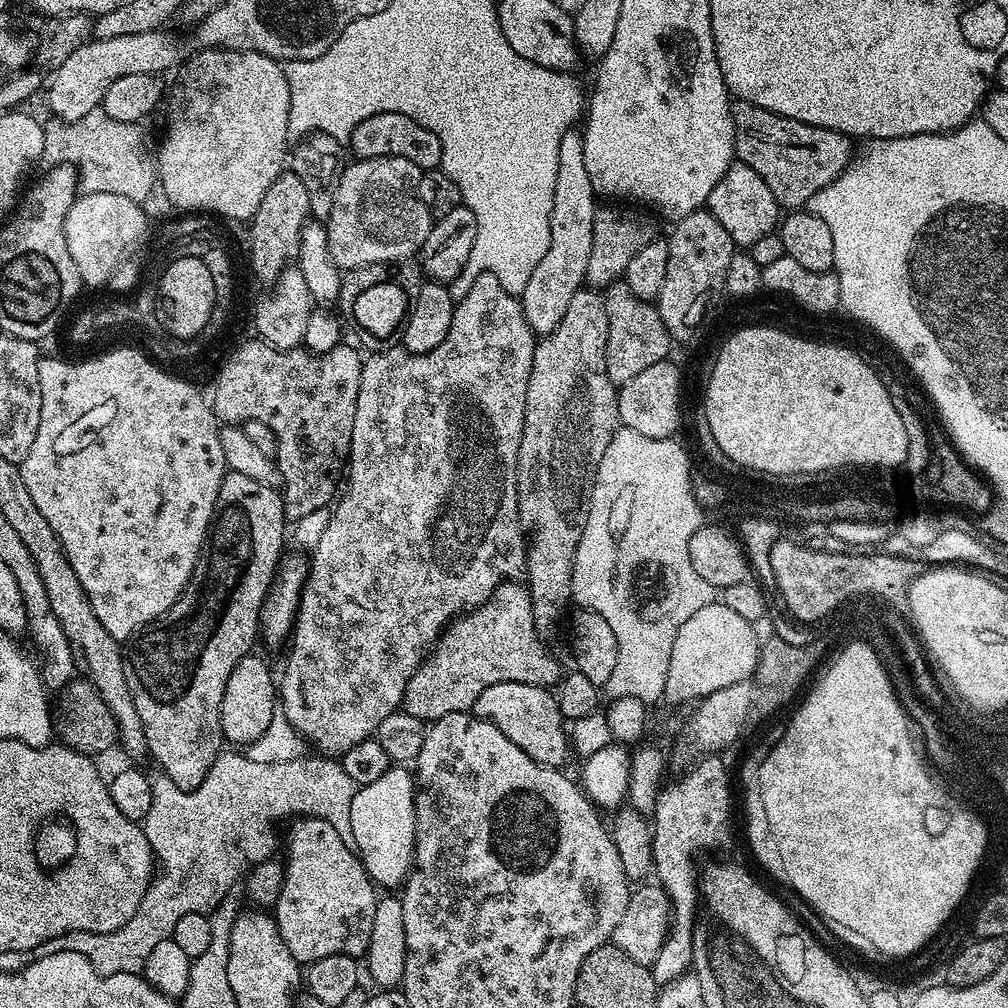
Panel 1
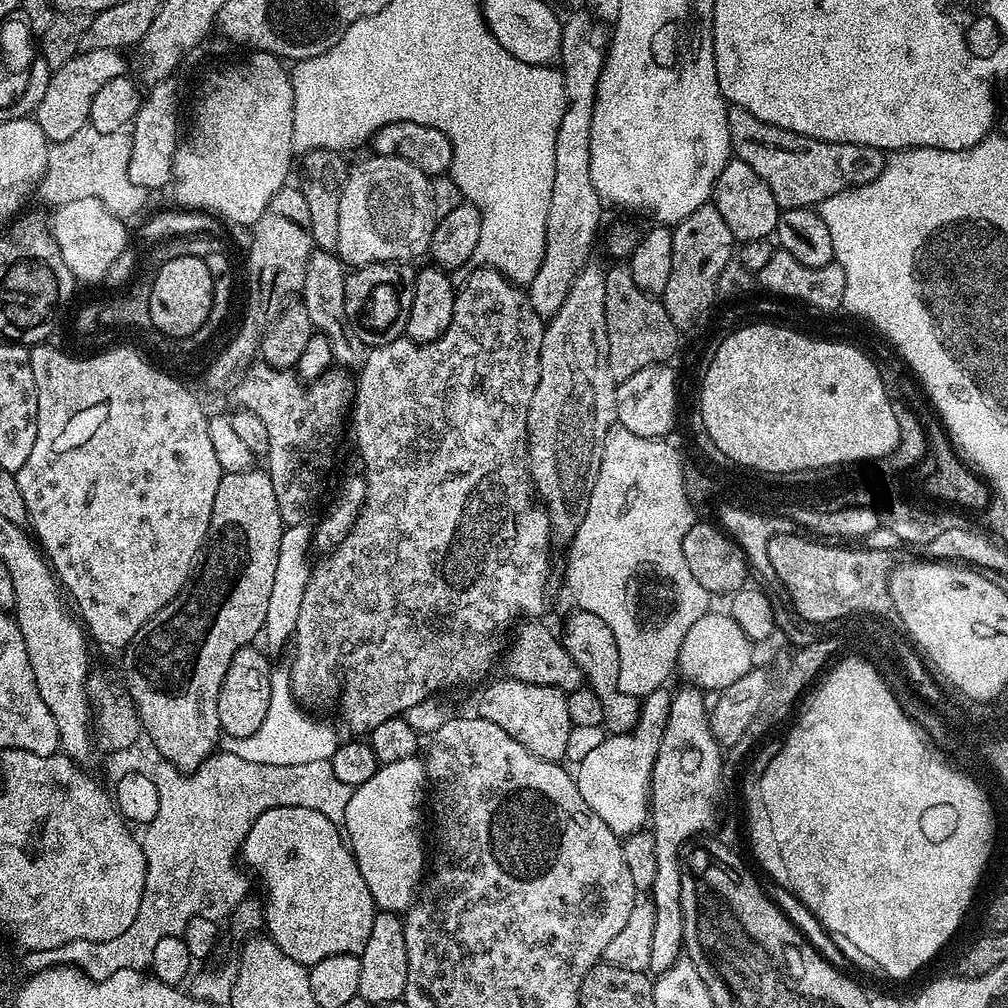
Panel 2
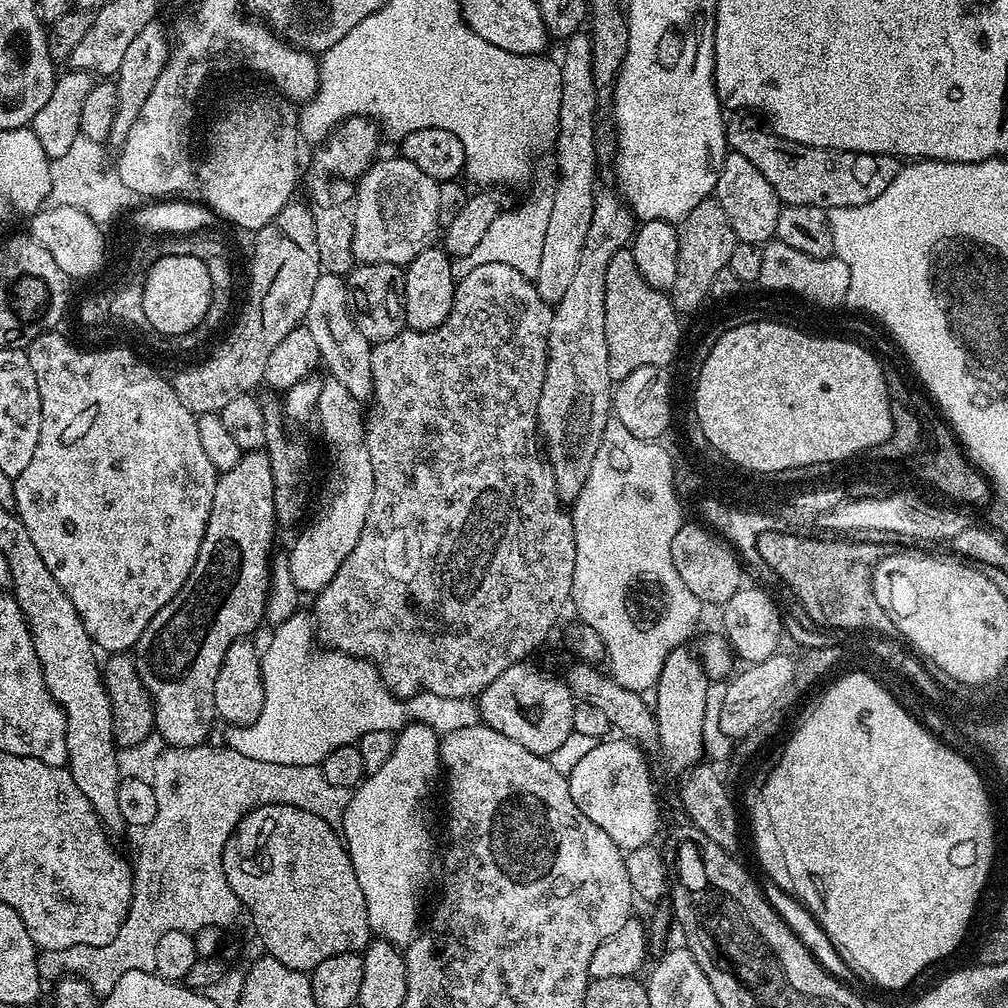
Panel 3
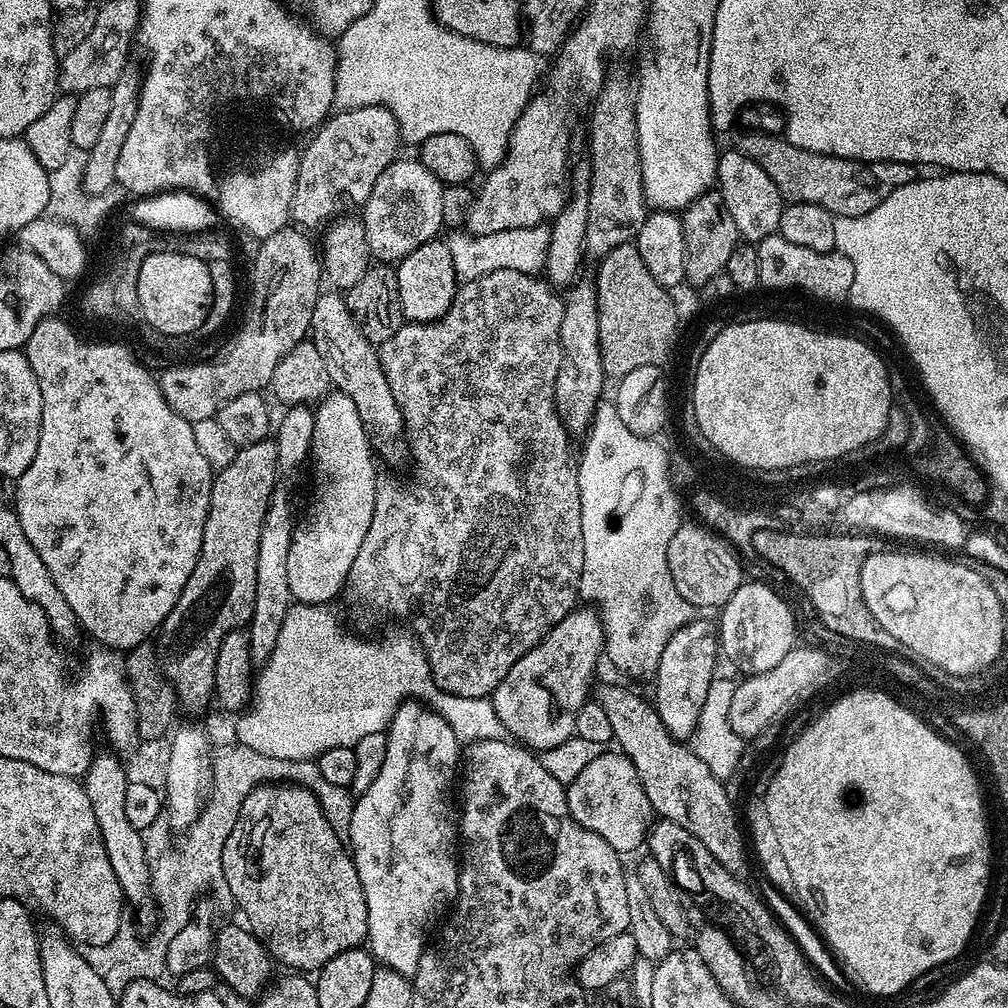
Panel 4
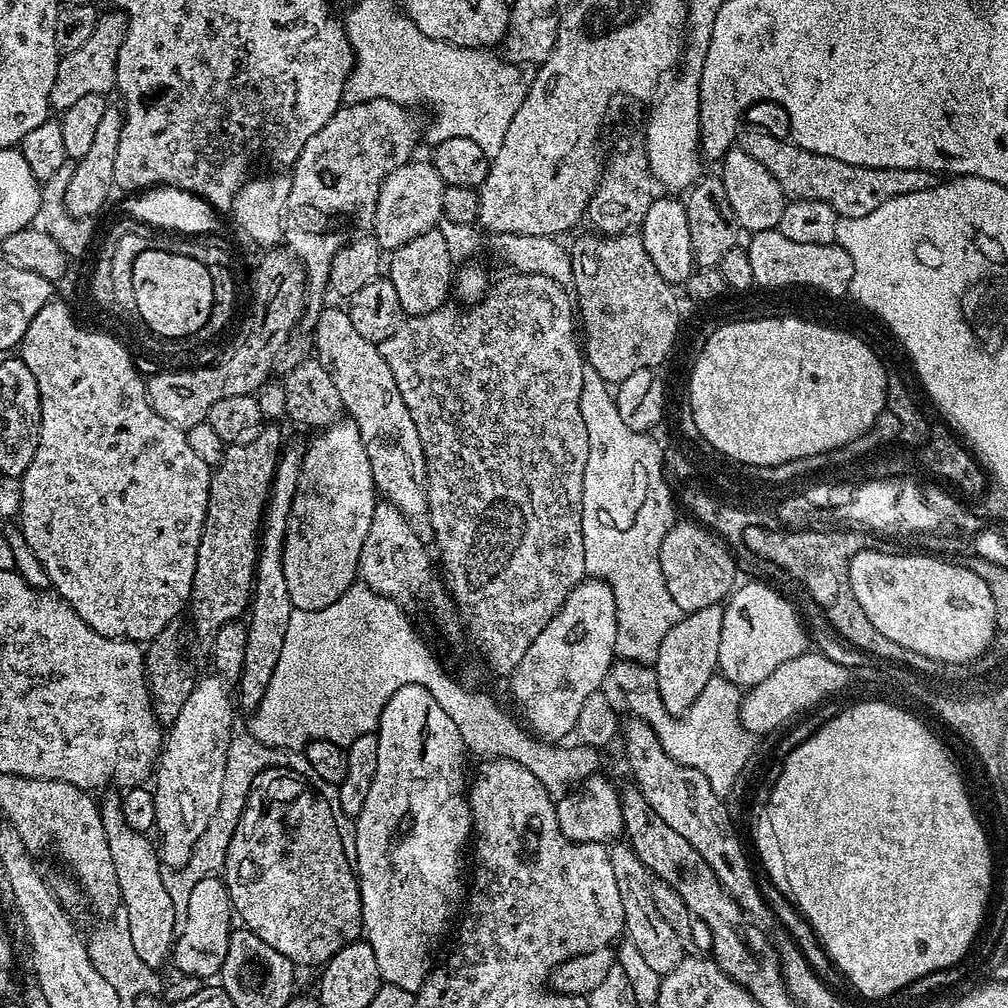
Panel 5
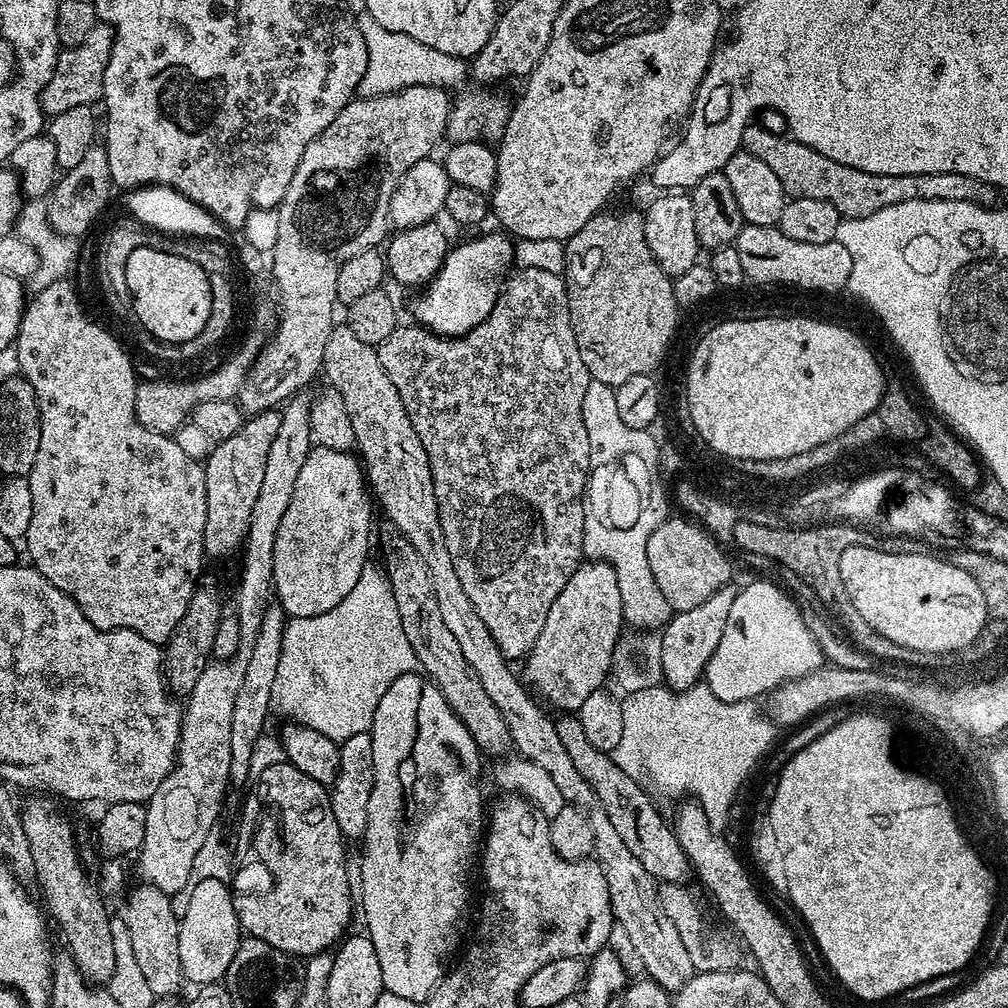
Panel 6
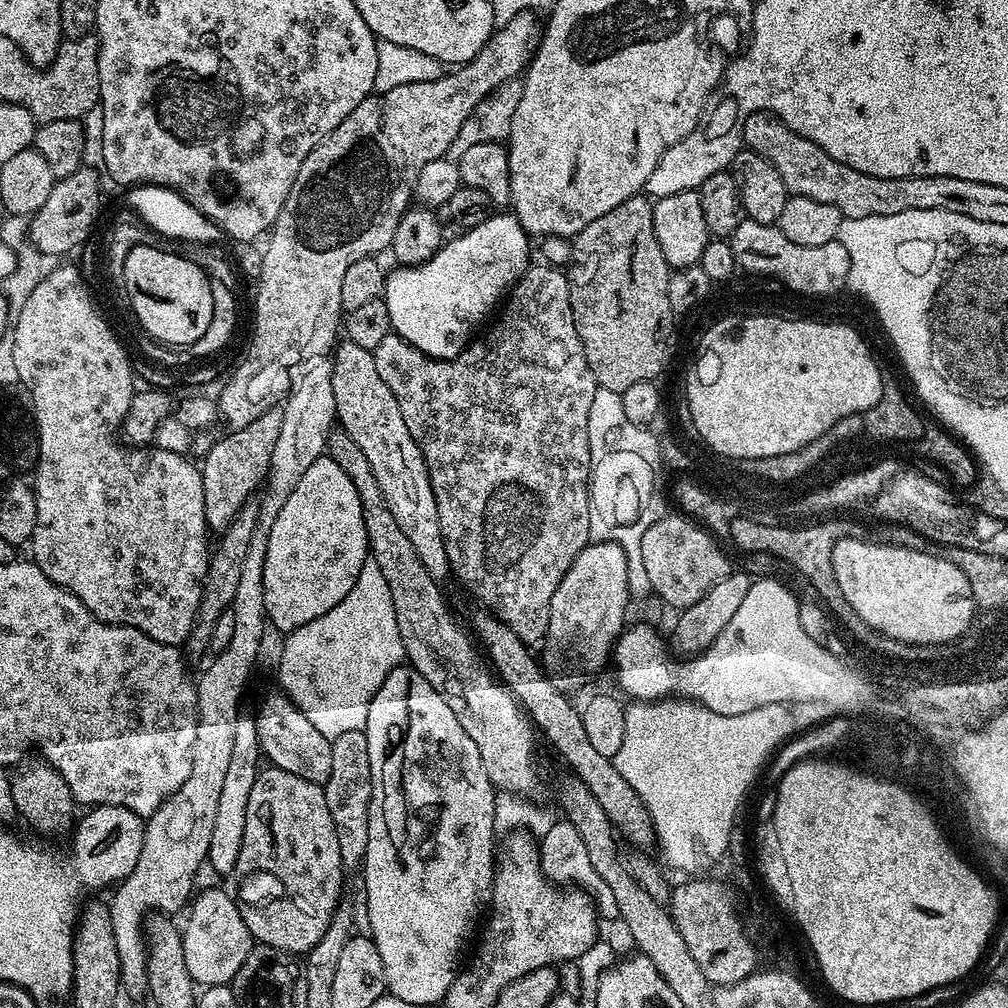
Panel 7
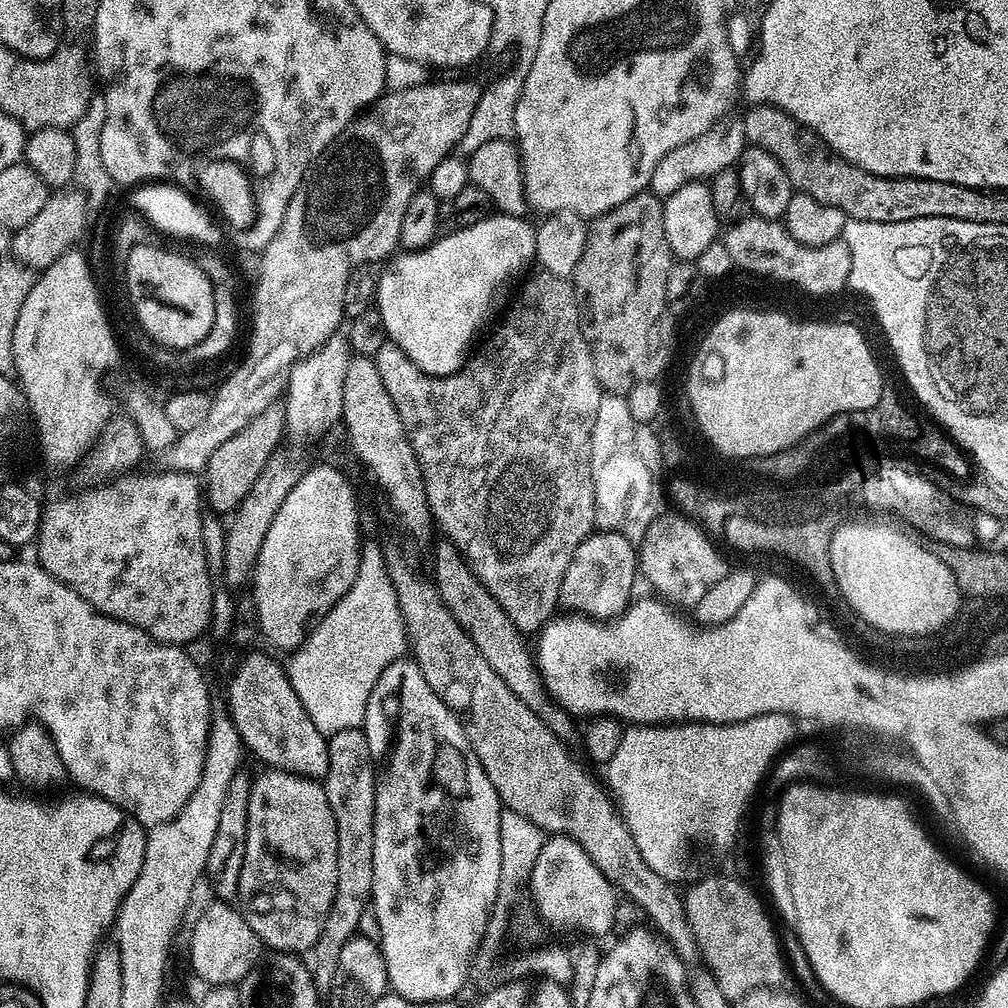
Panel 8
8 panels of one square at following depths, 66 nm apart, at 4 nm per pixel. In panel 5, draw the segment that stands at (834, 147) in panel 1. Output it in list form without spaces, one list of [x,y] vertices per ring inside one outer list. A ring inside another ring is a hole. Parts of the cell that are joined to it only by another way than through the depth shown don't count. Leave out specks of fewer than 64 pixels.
[[[745,127],[738,136],[738,146],[750,154],[750,158],[762,162],[774,178],[778,178],[778,186],[782,186],[788,200],[809,200],[810,202],[826,202],[836,211],[837,216],[853,220],[862,218],[882,202],[890,202],[890,198],[898,198],[902,194],[914,194],[918,190],[933,188],[938,183],[937,177],[926,170],[898,170],[897,168],[867,168],[866,166],[850,166],[850,162],[838,162],[838,158],[826,158],[826,154],[814,154],[810,150],[802,150],[791,139],[783,140],[772,132],[763,132],[760,128]]]

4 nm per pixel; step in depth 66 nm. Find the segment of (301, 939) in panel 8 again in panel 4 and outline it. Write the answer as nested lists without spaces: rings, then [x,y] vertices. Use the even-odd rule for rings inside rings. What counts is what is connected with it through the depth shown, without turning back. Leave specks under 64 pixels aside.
[[[277,782],[274,784],[260,784],[246,798],[242,810],[238,814],[238,822],[234,822],[234,830],[230,830],[230,838],[226,838],[226,846],[222,846],[222,870],[224,880],[232,895],[234,904],[244,911],[247,927],[253,935],[266,947],[268,955],[273,961],[285,964],[285,969],[295,970],[300,974],[312,974],[321,968],[334,954],[342,954],[342,950],[361,947],[368,939],[368,915],[366,914],[366,894],[362,890],[362,882],[358,878],[358,870],[352,861],[351,851],[345,841],[338,838],[334,826],[326,818],[320,800],[310,790],[300,788],[296,784]]]

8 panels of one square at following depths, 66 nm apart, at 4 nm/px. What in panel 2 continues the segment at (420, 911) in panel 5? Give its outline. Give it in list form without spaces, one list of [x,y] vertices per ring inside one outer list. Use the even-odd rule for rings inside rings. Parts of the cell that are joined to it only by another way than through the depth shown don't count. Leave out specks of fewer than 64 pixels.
[[[409,754],[401,760],[381,764],[370,782],[362,782],[362,786],[353,788],[350,802],[346,802],[342,825],[346,843],[352,850],[352,857],[358,862],[358,870],[362,870],[362,878],[366,878],[366,886],[370,886],[370,894],[377,909],[381,912],[403,914],[411,908],[418,895],[426,872],[424,816],[426,820],[427,784],[428,770],[425,761],[421,757],[419,760],[416,754]]]

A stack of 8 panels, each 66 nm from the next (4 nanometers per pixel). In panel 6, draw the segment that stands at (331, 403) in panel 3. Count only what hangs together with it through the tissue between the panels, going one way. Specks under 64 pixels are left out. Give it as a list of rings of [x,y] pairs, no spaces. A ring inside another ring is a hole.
[[[313,447],[302,464],[302,470],[298,470],[296,489],[290,498],[290,506],[286,506],[286,514],[282,514],[278,538],[274,538],[272,587],[275,601],[288,618],[314,618],[326,614],[326,610],[334,610],[334,606],[354,590],[354,582],[358,582],[370,560],[368,539],[374,536],[372,508],[374,504],[366,487],[366,473],[361,461],[352,452]]]

